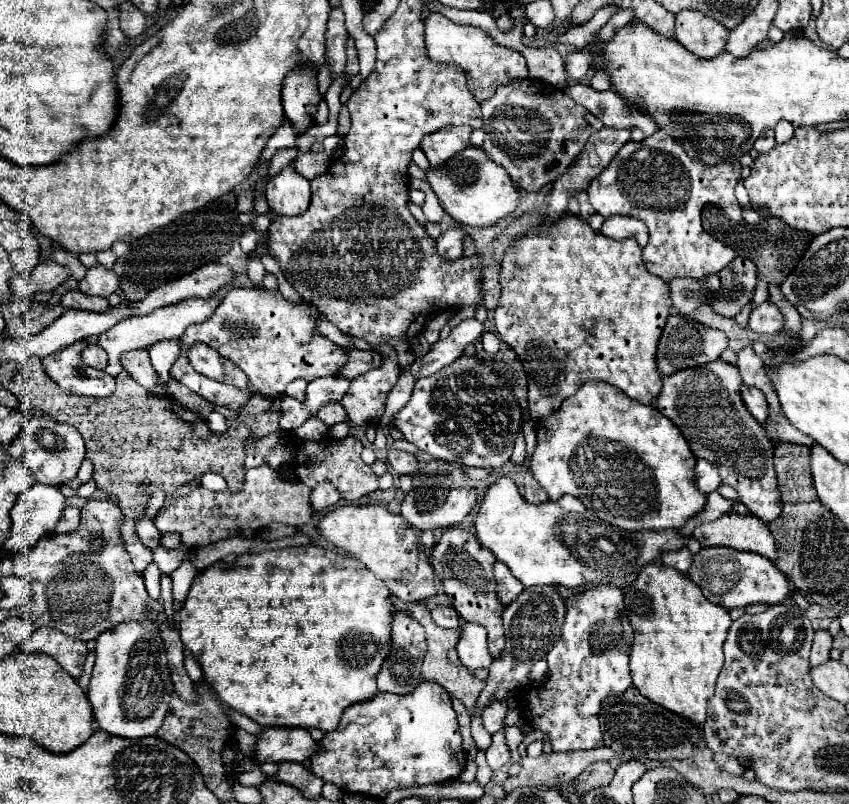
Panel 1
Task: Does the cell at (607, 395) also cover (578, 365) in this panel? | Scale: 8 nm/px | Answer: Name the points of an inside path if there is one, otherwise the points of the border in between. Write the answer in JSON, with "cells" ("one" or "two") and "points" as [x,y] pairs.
{"cells":"two","points":[[577,392],[583,384],[590,381],[599,381],[617,387],[627,396]]}

